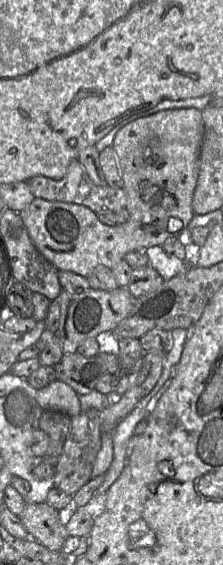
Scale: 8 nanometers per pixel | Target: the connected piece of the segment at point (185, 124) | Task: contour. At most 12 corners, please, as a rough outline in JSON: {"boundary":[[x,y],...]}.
{"boundary":[[202,111],[125,124],[129,219],[34,197],[37,250],[88,277],[178,238],[195,214]]}

